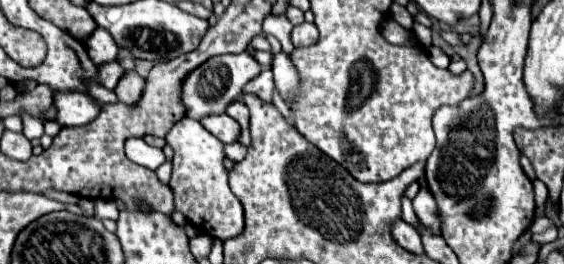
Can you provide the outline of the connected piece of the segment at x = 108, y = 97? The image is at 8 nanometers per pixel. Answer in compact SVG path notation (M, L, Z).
M90 83L88 93L102 104L116 103L118 101L113 90L108 90L100 84Z

